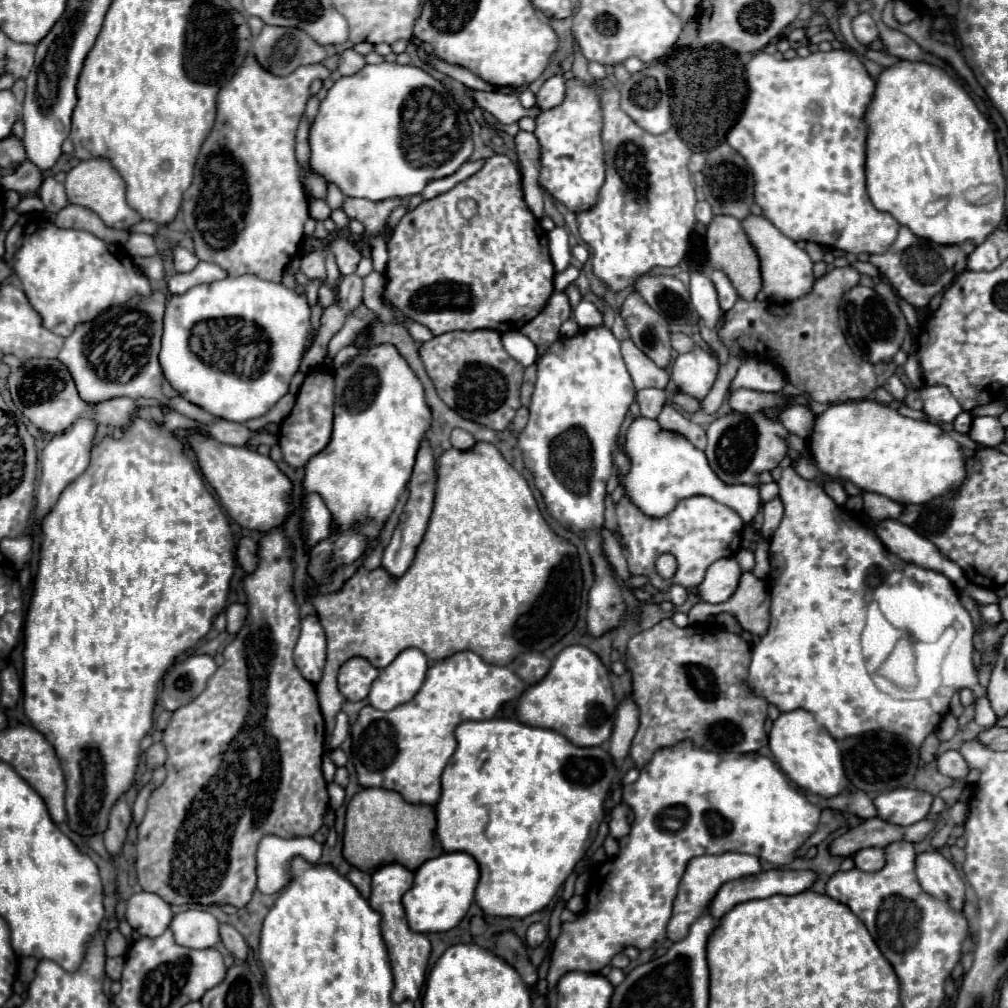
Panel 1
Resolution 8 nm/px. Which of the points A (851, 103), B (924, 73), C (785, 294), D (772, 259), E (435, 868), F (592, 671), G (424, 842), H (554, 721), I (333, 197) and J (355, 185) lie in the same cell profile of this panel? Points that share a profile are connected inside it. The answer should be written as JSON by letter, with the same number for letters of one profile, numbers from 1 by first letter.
{"A":1,"B":2,"C":3,"D":3,"E":4,"F":5,"G":6,"H":5,"I":7,"J":8}

